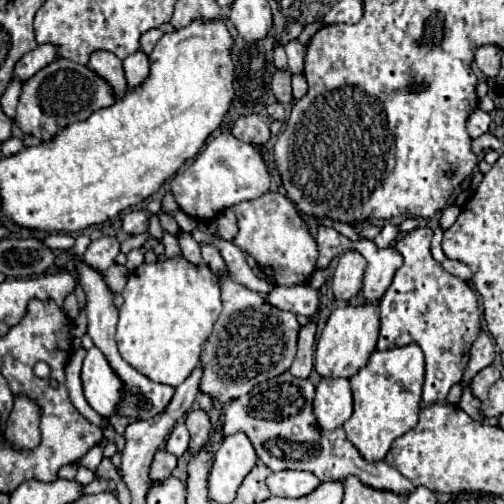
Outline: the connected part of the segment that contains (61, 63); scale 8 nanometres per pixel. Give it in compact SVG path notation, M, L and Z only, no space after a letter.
M59 57L57 61L37 71L23 85L15 121L23 133L35 137L47 137L47 141L51 141L63 127L77 121L85 121L91 113L113 105L115 99L117 97L111 85L97 73L93 73L87 65L79 65L75 61Z

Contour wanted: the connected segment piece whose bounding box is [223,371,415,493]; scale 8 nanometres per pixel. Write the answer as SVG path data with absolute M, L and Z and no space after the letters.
M285 371L279 377L255 385L245 397L231 401L225 407L223 433L245 433L251 439L259 459L271 471L311 471L319 477L319 481L335 481L355 475L365 485L393 493L411 493L415 489L415 485L407 477L403 477L395 467L387 465L385 461L365 461L357 447L347 439L343 429L323 431L315 427L317 423L313 415L313 395L315 387L309 379L299 379Z

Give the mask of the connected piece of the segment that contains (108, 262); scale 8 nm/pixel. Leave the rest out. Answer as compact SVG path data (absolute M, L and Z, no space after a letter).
M101 237L97 241L91 241L91 245L83 255L83 261L99 271L105 271L115 263L117 255L119 255L119 241L115 237Z

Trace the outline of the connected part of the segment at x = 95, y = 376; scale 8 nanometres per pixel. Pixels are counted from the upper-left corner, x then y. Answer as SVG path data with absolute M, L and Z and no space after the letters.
M91 347L87 351L81 369L81 383L91 409L103 417L113 417L117 413L117 401L121 401L121 379L113 373L113 367L101 349Z

